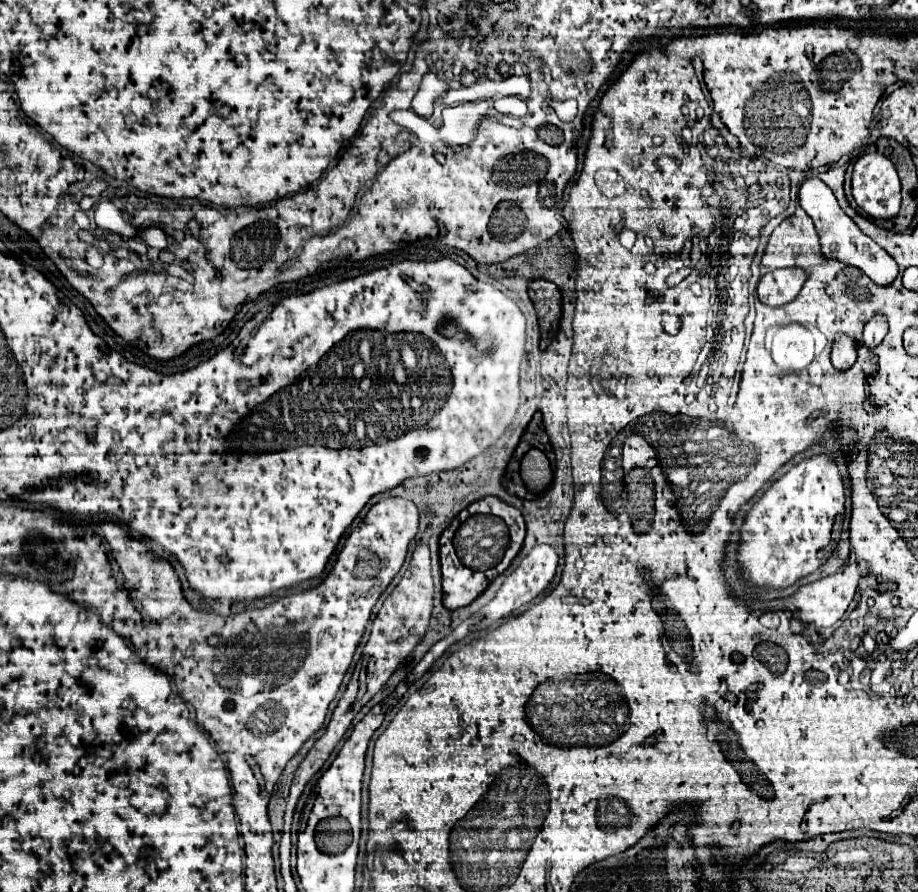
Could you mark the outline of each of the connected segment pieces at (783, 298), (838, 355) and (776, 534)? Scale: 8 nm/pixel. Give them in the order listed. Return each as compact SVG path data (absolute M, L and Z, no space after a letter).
M778 269L758 283L758 299L770 307L782 307L795 299L806 280L802 269Z
M842 335L836 339L834 347L832 347L832 365L836 369L850 369L856 361L856 345L850 337Z
M820 453L794 465L746 515L738 553L744 579L760 589L778 589L812 573L820 565L816 553L830 543L832 525L844 511L844 503L844 481L834 455Z

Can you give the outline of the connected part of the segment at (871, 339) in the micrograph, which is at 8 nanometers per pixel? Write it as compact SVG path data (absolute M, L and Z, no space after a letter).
M874 317L866 323L866 347L876 347L878 343L882 343L884 335L888 333L888 323L882 317Z

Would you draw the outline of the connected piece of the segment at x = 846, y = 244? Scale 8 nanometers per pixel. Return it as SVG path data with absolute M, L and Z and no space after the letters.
M812 177L812 179L806 179L802 183L800 205L814 219L814 225L816 225L816 231L818 231L820 243L822 243L822 253L826 257L838 259L838 261L848 263L848 265L852 263L854 267L862 269L878 285L890 285L896 279L896 275L898 275L896 261L880 245L876 245L868 235L864 235L858 229L858 225L840 209L838 199L834 197L830 187L822 179Z

